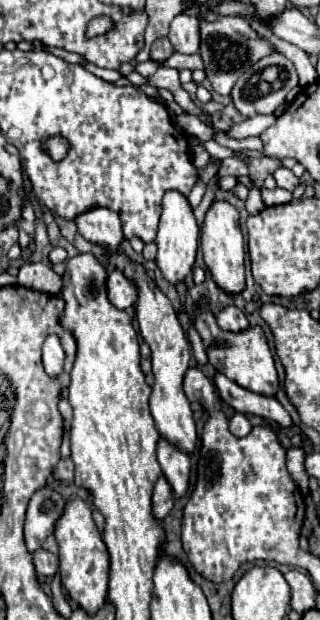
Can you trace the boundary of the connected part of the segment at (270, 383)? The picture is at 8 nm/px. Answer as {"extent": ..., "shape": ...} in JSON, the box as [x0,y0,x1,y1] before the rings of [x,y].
{"extent":[195,311,279,397],"shape":[[[203,311],[199,317],[195,317],[195,327],[203,339],[209,363],[215,369],[223,371],[231,381],[239,383],[241,387],[245,387],[253,393],[275,397],[275,393],[279,391],[279,375],[277,375],[273,353],[267,345],[267,337],[265,337],[265,331],[261,325],[249,327],[249,329],[237,331],[237,333],[223,331],[215,323],[215,317],[211,315],[211,311]]]}

